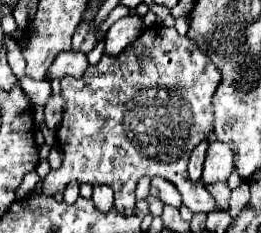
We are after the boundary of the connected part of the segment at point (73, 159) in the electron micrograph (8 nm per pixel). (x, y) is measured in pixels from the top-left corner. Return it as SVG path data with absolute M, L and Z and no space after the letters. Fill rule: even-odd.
M157 25L157 27L149 27L145 29L129 47L125 47L125 51L121 51L121 55L103 55L101 61L97 65L89 65L87 71L83 73L81 79L75 79L71 75L63 77L61 79L61 97L65 99L65 105L63 105L63 121L57 129L57 143L59 143L59 149L63 153L63 163L59 169L55 171L49 171L49 175L43 179L43 191L47 195L55 195L57 191L65 191L65 187L71 183L71 181L77 181L79 185L81 183L89 183L89 185L109 185L113 191L115 191L115 209L123 215L131 215L133 213L133 207L135 207L135 185L141 177L167 177L177 189L179 193L183 195L183 205L187 205L193 213L211 213L211 211L217 211L217 205L215 205L215 199L205 191L205 187L201 183L193 183L189 177L187 177L187 163L189 163L189 155L193 151L193 147L201 141L205 141L211 131L213 131L213 105L211 105L211 97L217 89L221 81L221 73L217 71L217 67L207 59L205 53L199 51L197 43L193 39L189 39L187 35L179 35L175 27L163 27L163 25Z

